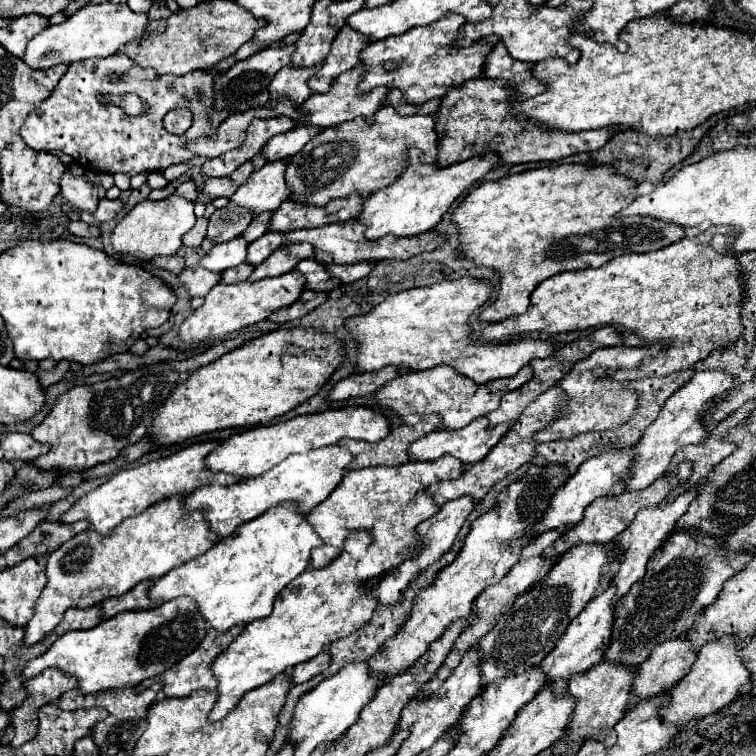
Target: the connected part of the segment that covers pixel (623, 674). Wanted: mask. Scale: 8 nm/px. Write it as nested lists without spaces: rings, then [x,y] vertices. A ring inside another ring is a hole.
[[[601,661],[601,665],[595,665],[593,669],[589,669],[589,673],[569,677],[567,693],[575,699],[575,709],[573,709],[573,717],[565,727],[567,739],[569,741],[595,739],[595,741],[601,741],[603,745],[613,745],[615,741],[613,727],[627,711],[627,699],[629,699],[633,677],[635,677],[633,669],[621,667],[609,661]]]

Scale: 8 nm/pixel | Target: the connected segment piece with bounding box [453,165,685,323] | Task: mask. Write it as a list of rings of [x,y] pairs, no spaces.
[[[557,165],[527,169],[523,173],[515,173],[491,183],[481,183],[471,189],[467,199],[457,207],[453,215],[453,221],[457,223],[461,241],[465,245],[465,257],[477,265],[485,265],[501,273],[501,291],[495,303],[483,309],[481,319],[497,323],[507,317],[525,313],[533,289],[551,275],[585,267],[601,267],[617,255],[657,251],[683,239],[685,229],[681,225],[651,217],[623,217],[623,221],[617,217],[617,211],[627,207],[637,197],[635,189],[637,183],[631,177],[619,175],[609,165]]]

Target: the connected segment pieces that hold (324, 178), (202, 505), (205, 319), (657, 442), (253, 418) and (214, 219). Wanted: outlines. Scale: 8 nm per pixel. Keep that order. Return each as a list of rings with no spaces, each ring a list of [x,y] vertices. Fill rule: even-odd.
[[[385,105],[377,111],[375,123],[367,123],[365,119],[353,119],[345,121],[341,125],[323,129],[317,137],[313,137],[301,153],[289,159],[289,167],[285,173],[287,185],[291,189],[291,197],[305,203],[305,205],[325,205],[331,199],[345,197],[351,191],[359,191],[363,195],[371,195],[377,189],[383,189],[385,185],[391,185],[405,169],[407,151],[411,147],[417,147],[423,151],[423,159],[427,163],[437,161],[437,131],[435,131],[435,117],[433,115],[399,115],[391,105]]]
[[[329,445],[329,447],[313,449],[309,453],[289,455],[289,459],[281,461],[277,467],[265,471],[263,475],[241,479],[239,483],[227,485],[227,487],[205,485],[193,491],[187,497],[185,505],[189,509],[199,509],[209,521],[211,529],[223,539],[223,537],[229,537],[239,525],[263,515],[267,509],[271,509],[277,503],[297,501],[299,509],[303,513],[309,513],[315,505],[325,501],[335,491],[349,463],[351,463],[351,453],[343,445]]]
[[[291,271],[281,277],[273,277],[273,279],[261,279],[257,283],[249,283],[249,281],[235,283],[235,285],[219,283],[209,291],[209,295],[205,297],[205,303],[199,309],[195,309],[191,317],[183,321],[179,337],[185,345],[201,343],[205,339],[223,341],[227,335],[267,319],[273,311],[293,305],[305,291],[305,283],[307,281],[299,271]]]
[[[723,369],[697,371],[687,385],[683,385],[677,393],[673,393],[665,401],[665,407],[661,409],[659,417],[645,429],[641,441],[633,447],[633,467],[631,467],[631,477],[625,481],[625,491],[647,489],[655,479],[667,473],[667,465],[671,457],[677,453],[677,449],[685,445],[703,443],[709,437],[709,431],[701,423],[701,411],[709,407],[713,395],[721,395],[729,391],[731,387],[735,387],[735,383],[737,379],[727,375]]]
[[[309,327],[263,333],[177,385],[153,419],[153,439],[159,445],[173,445],[217,429],[269,423],[319,393],[343,359],[343,343],[331,333]]]
[[[229,203],[227,207],[217,209],[211,215],[207,237],[213,239],[215,243],[229,241],[229,239],[241,235],[249,227],[251,221],[253,221],[253,213],[249,209]]]

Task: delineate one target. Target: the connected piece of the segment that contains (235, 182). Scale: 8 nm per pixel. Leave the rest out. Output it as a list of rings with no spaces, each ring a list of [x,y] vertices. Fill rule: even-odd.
[[[247,161],[245,165],[241,165],[237,171],[233,171],[233,175],[221,177],[221,179],[209,179],[203,187],[203,191],[211,197],[231,197],[253,173],[253,163]]]

